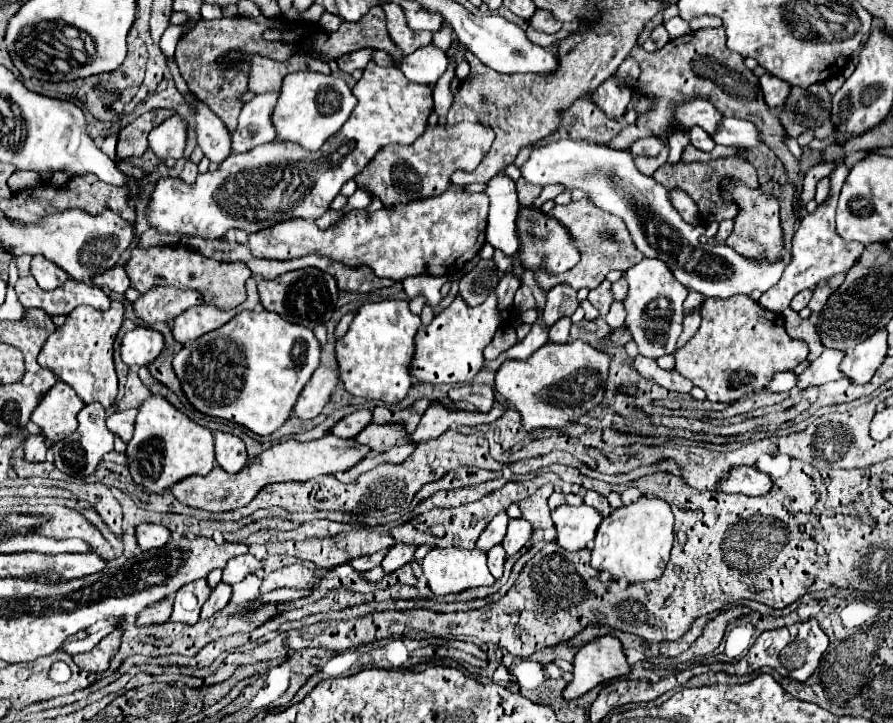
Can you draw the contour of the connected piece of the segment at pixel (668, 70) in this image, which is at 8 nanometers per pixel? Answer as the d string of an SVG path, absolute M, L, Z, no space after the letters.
M707 28L707 30L697 30L689 32L681 38L669 40L661 52L647 52L643 46L635 44L631 58L637 60L641 68L641 76L637 80L637 90L641 94L653 94L653 110L649 114L639 114L637 120L629 126L625 126L607 146L613 146L615 150L627 150L629 144L633 144L639 138L651 136L651 134L673 134L673 110L681 102L689 102L689 98L709 98L711 104L723 114L723 116L735 116L735 118L745 118L757 124L757 128L763 132L763 140L769 148L775 150L775 154L781 158L785 164L785 170L789 174L789 180L797 186L795 200L799 198L801 192L801 174L797 160L789 152L789 148L783 142L783 126L777 122L777 116L765 106L765 100L761 98L761 86L757 86L757 76L745 68L743 60L739 54L733 54L725 46L725 28Z

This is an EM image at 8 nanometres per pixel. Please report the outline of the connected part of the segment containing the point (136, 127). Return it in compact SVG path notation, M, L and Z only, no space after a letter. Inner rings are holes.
M157 112L155 116L141 116L135 122L131 122L127 128L119 132L117 140L117 156L119 160L129 156L141 156L147 150L147 134L157 126ZM153 118L153 122L151 122Z

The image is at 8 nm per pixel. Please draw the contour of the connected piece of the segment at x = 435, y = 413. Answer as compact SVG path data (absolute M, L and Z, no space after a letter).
M435 400L435 402L431 402L429 410L423 414L417 430L409 436L409 440L419 444L419 442L425 442L427 438L437 438L445 430L449 430L453 424L475 426L475 424L483 424L483 422L493 422L503 415L507 407L507 402L504 402L493 407L487 414L483 414L483 412L459 412L459 410L445 410L445 406L439 400Z

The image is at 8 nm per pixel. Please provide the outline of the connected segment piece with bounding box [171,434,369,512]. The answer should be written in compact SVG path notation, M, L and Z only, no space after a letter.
M325 434L323 438L311 440L311 442L287 440L287 442L279 442L267 448L257 458L249 458L249 462L237 474L225 474L223 470L219 470L219 466L215 466L207 476L193 474L189 478L183 478L181 482L175 482L171 490L173 490L173 496L181 504L209 510L209 512L227 512L227 510L237 510L237 508L247 506L255 498L255 494L267 484L289 482L289 480L305 482L321 474L343 472L355 466L361 458L365 458L367 452L369 452L367 446L359 446L353 440L343 440L333 434Z

